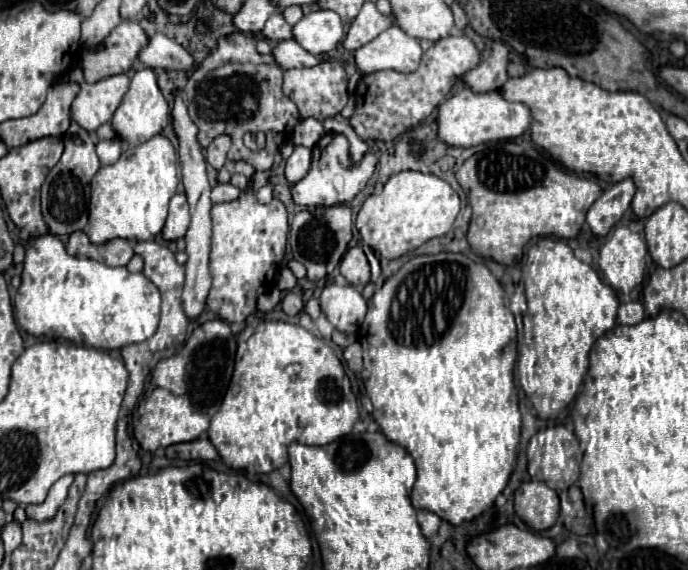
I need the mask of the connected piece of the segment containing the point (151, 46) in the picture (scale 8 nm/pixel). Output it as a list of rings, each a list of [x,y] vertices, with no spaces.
[[[155,32],[153,36],[149,36],[147,46],[139,50],[139,60],[147,68],[169,68],[169,70],[193,68],[193,56],[183,46],[179,46],[177,42],[173,42],[161,32]]]

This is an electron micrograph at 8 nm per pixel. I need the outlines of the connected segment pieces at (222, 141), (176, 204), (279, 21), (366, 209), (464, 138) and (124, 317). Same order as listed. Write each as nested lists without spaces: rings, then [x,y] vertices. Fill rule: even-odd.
[[[217,136],[211,144],[209,144],[209,148],[207,148],[207,152],[205,152],[205,158],[207,158],[207,162],[215,168],[215,170],[221,170],[221,166],[227,162],[227,152],[229,152],[229,144],[231,144],[231,138],[229,136]]]
[[[175,194],[171,198],[171,204],[169,204],[169,216],[167,216],[167,222],[161,230],[161,236],[163,240],[167,242],[175,242],[179,238],[185,236],[187,228],[189,228],[189,204],[187,204],[187,198],[185,194]]]
[[[275,12],[275,14],[271,14],[271,18],[265,22],[261,34],[263,34],[263,38],[275,40],[275,42],[287,40],[287,38],[291,38],[291,26],[285,22],[285,18],[283,18],[279,12]]]
[[[399,172],[387,180],[381,194],[371,194],[361,206],[355,226],[363,244],[371,246],[383,258],[393,260],[407,252],[413,252],[431,238],[443,236],[451,230],[461,208],[457,192],[433,174],[423,172]]]
[[[461,88],[457,94],[447,98],[439,106],[437,116],[437,138],[447,146],[469,148],[483,142],[497,142],[497,140],[511,140],[521,136],[531,124],[531,112],[525,104],[507,102],[497,90],[475,94],[469,88]]]
[[[53,234],[29,238],[25,244],[25,252],[27,256],[23,266],[23,284],[13,300],[14,315],[20,330],[33,336],[47,336],[49,340],[67,338],[97,350],[117,350],[127,344],[143,342],[155,334],[159,324],[161,294],[147,276],[133,274],[125,266],[111,268],[97,260],[69,256],[63,242]]]

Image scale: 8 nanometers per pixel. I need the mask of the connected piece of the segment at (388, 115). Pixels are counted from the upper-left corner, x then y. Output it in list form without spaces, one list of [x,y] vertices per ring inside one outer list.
[[[447,36],[437,40],[421,58],[415,72],[403,74],[395,70],[381,70],[361,78],[355,90],[355,114],[351,126],[361,140],[391,142],[405,130],[423,122],[445,98],[455,82],[475,68],[481,54],[469,36]]]

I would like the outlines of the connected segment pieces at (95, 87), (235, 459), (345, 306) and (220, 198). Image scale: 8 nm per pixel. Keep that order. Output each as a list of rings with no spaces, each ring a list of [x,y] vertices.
[[[115,74],[95,84],[83,82],[71,106],[73,120],[79,126],[83,126],[87,132],[95,132],[101,124],[111,120],[127,88],[129,88],[129,78],[125,74]]]
[[[261,322],[249,338],[239,338],[239,350],[237,350],[237,356],[235,356],[233,380],[231,380],[231,386],[229,386],[225,398],[223,398],[221,408],[211,418],[211,424],[209,424],[209,430],[207,430],[209,440],[211,440],[211,444],[215,446],[215,450],[219,452],[219,456],[223,458],[223,462],[229,469],[241,470],[245,474],[267,474],[271,470],[279,470],[287,462],[287,446],[291,442],[301,442],[301,444],[309,444],[309,446],[323,446],[323,444],[329,444],[329,442],[333,442],[333,440],[337,440],[337,438],[341,438],[341,436],[345,436],[353,430],[353,424],[359,420],[359,408],[357,408],[355,400],[353,400],[353,404],[351,404],[351,400],[345,400],[343,390],[341,390],[343,376],[345,376],[343,364],[335,356],[333,348],[327,346],[321,338],[313,336],[309,330],[305,330],[297,324],[287,324],[287,322]]]
[[[327,284],[321,292],[319,302],[321,312],[337,330],[345,334],[357,334],[367,312],[367,302],[353,286]]]
[[[217,184],[217,186],[211,190],[211,202],[213,202],[213,204],[231,202],[231,200],[235,200],[239,194],[241,194],[241,190],[235,188],[233,184]]]

